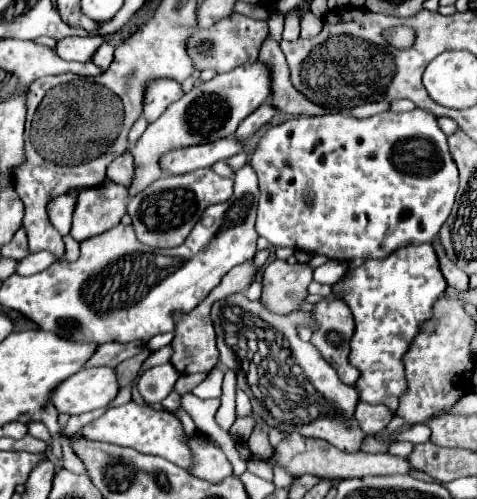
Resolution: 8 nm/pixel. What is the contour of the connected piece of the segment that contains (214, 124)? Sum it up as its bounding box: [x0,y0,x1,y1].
[128,61,272,195]

